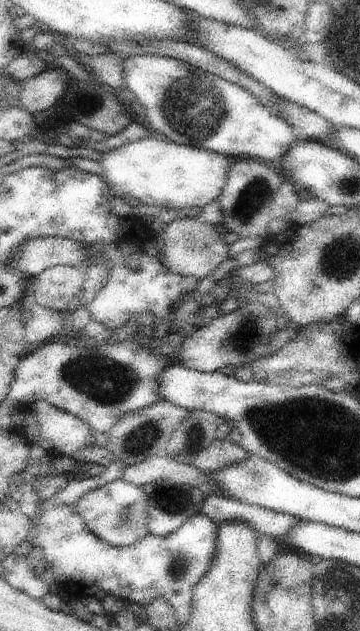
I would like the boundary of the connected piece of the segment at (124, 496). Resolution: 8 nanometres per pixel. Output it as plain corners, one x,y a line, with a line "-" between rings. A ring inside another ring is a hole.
123,479
114,480
99,488
94,487
78,500
76,509
84,526
111,546
129,546
151,534
148,531
148,498
145,491

